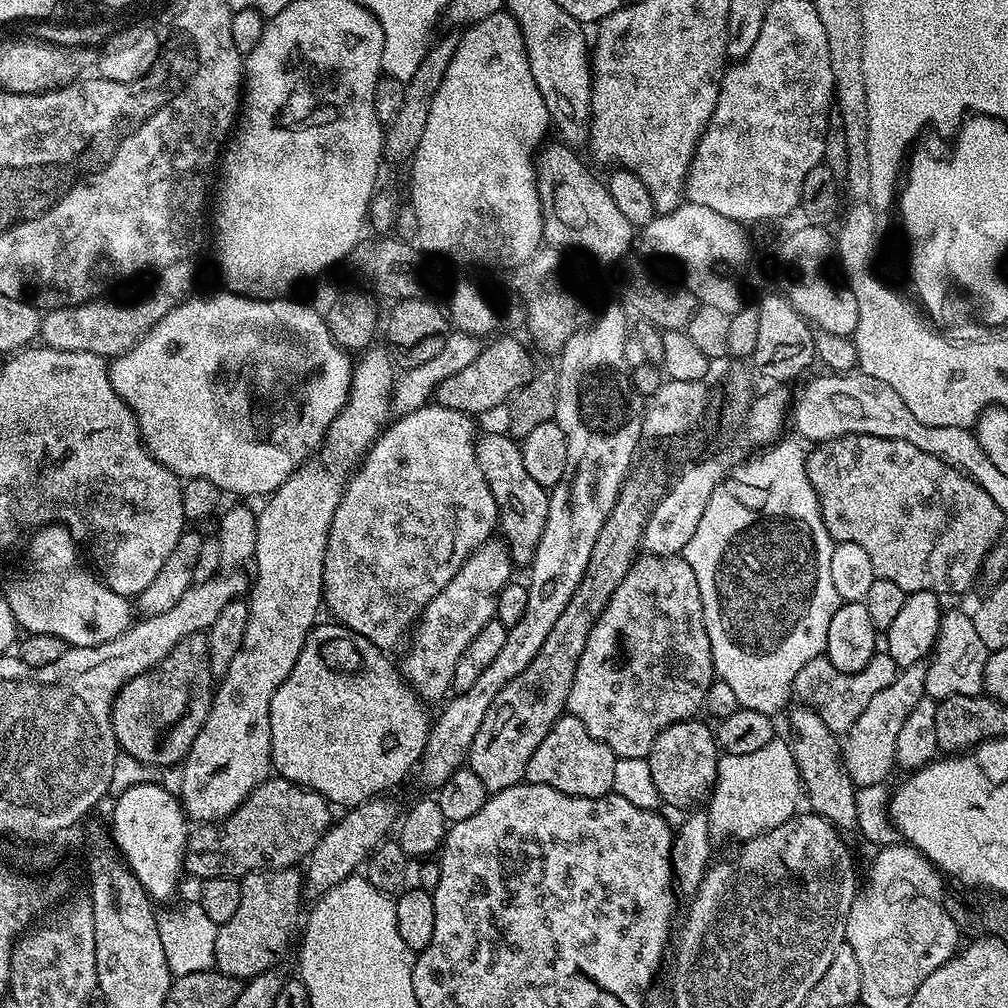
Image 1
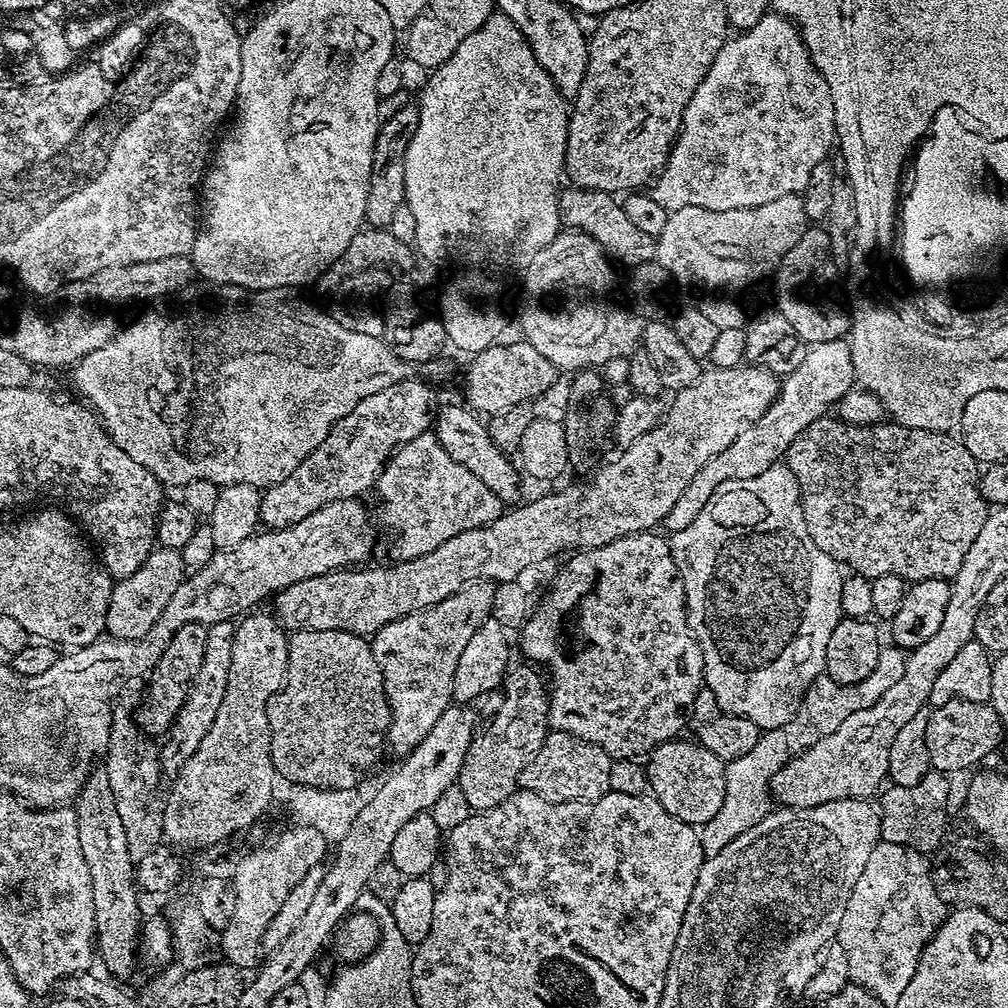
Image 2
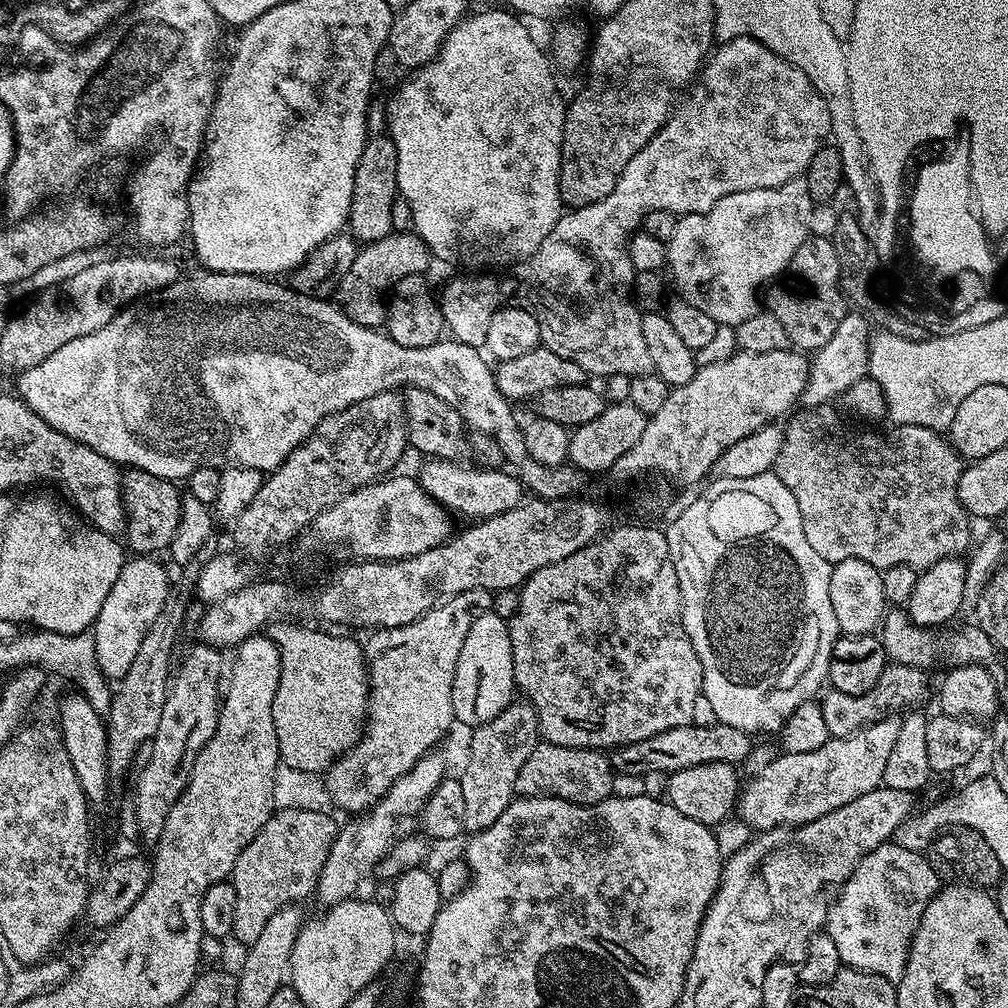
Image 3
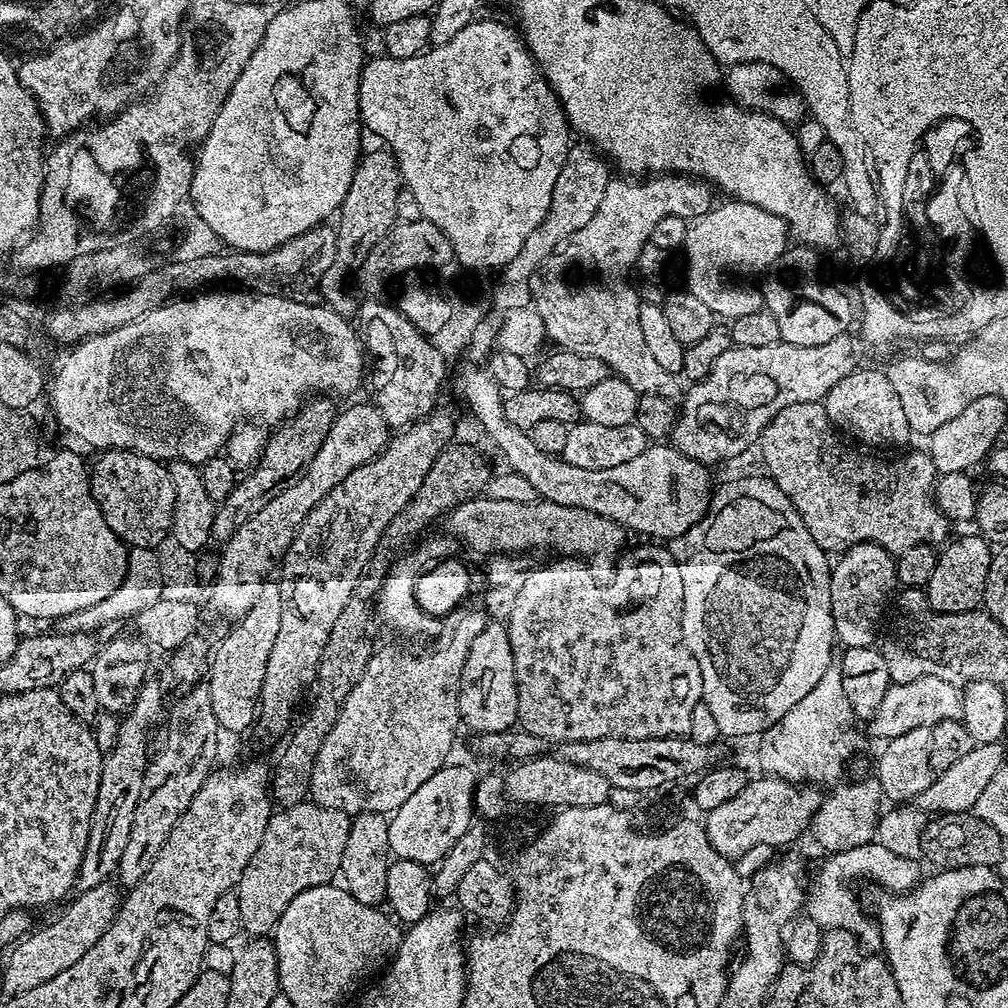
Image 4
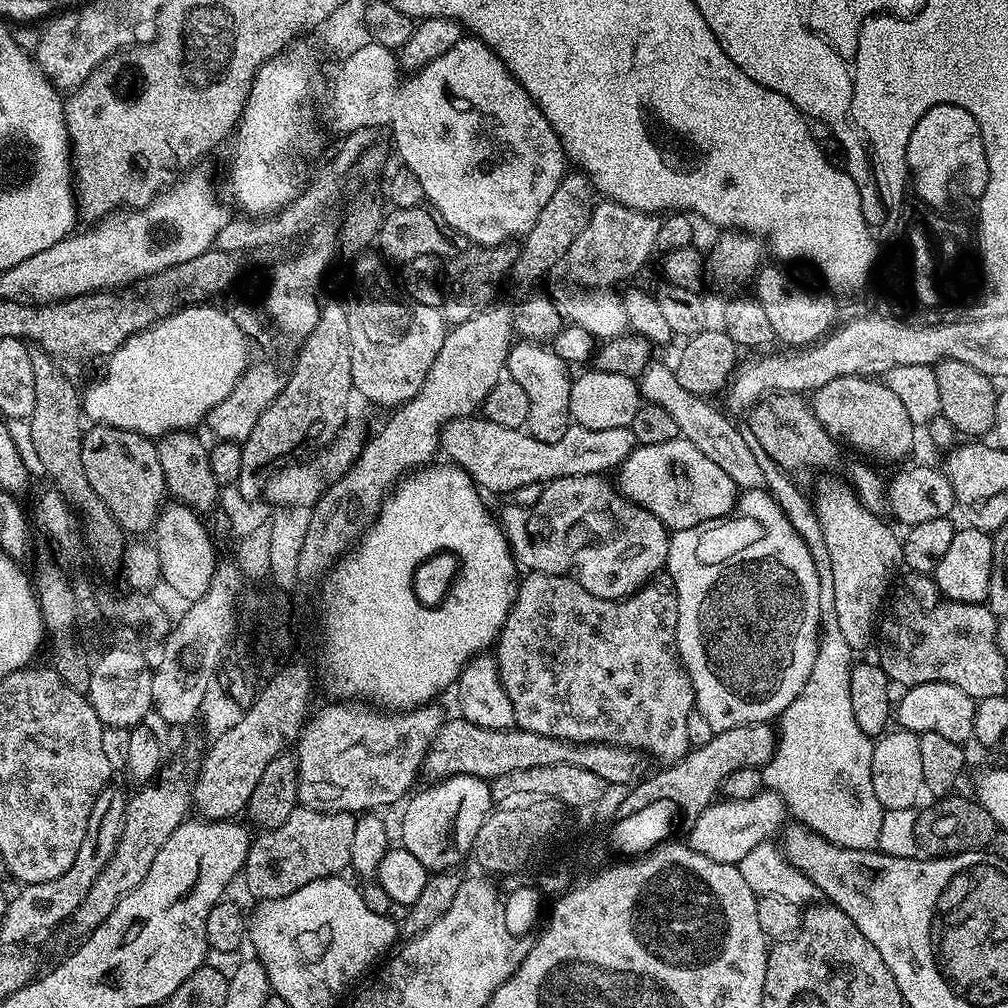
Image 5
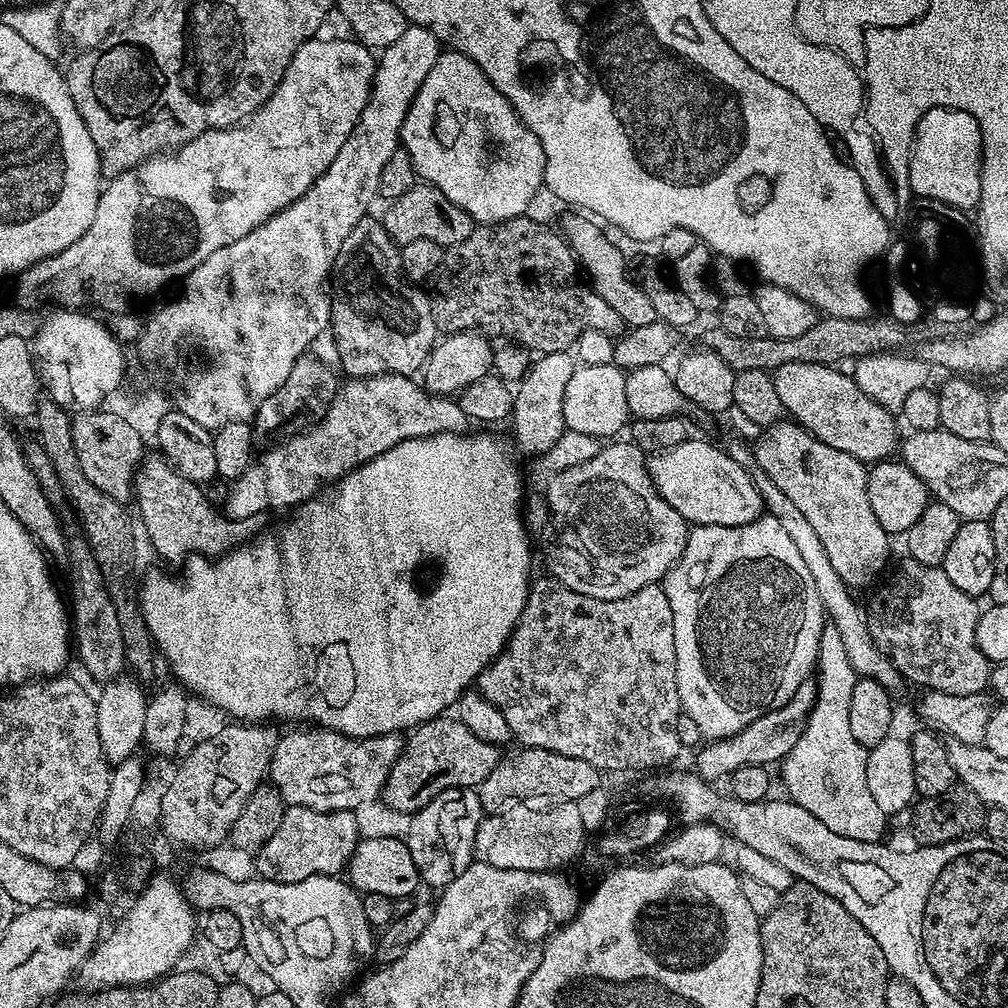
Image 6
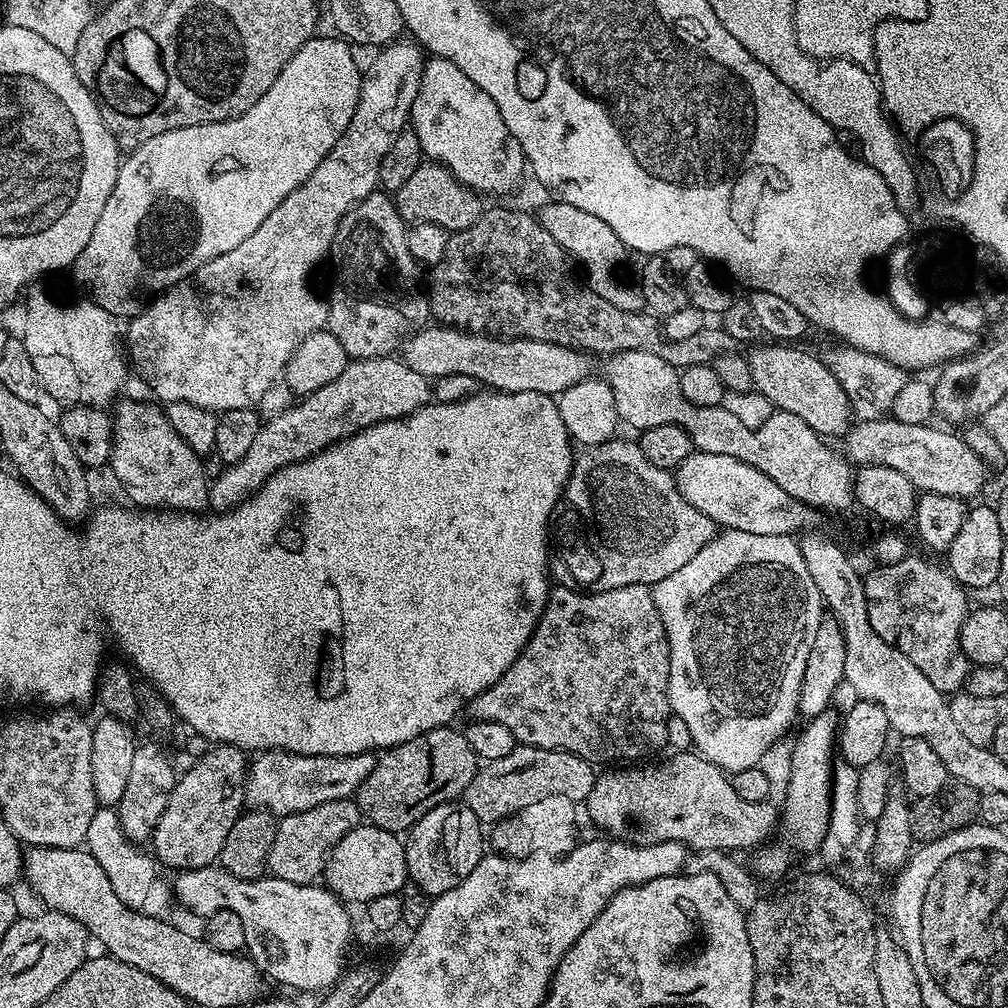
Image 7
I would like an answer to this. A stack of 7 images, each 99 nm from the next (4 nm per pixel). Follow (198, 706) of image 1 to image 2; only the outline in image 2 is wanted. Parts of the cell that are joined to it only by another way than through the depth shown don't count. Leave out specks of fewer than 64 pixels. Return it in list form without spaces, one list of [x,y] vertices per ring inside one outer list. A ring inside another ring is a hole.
[[[190,622],[186,626],[178,626],[174,638],[170,638],[170,646],[164,648],[162,658],[147,677],[148,689],[144,692],[144,701],[135,709],[134,717],[137,727],[145,734],[167,733],[174,722],[178,710],[188,697],[190,686],[194,682],[194,674],[198,674],[198,666],[202,666],[202,654],[206,654],[207,624]],[[152,676],[152,677],[151,677]]]

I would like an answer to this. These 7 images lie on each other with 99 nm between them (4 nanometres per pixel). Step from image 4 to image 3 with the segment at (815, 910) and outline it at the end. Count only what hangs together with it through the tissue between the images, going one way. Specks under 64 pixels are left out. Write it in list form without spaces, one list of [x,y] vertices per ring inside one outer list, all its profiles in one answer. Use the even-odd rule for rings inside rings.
[[[889,842],[870,850],[858,862],[854,874],[842,886],[836,901],[828,911],[826,930],[838,946],[841,965],[856,968],[860,972],[878,974],[882,978],[898,982],[904,977],[908,951],[911,950],[912,937],[918,930],[920,919],[929,900],[936,897],[942,887],[941,877],[932,869],[931,859],[923,851],[903,849],[902,846]]]

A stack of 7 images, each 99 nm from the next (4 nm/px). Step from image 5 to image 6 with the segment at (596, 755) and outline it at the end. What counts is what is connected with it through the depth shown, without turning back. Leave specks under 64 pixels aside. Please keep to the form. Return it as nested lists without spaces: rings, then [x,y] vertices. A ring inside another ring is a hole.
[[[448,714],[437,716],[411,729],[398,762],[394,762],[390,770],[390,778],[386,778],[382,800],[389,807],[409,814],[417,812],[446,790],[476,788],[490,770],[500,765],[502,753],[497,745],[474,738],[462,721],[450,717]]]

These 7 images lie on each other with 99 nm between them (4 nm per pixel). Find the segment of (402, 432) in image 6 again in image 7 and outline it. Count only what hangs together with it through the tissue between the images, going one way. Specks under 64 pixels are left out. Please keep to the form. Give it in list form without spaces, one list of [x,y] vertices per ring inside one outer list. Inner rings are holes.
[[[395,355],[352,360],[338,378],[303,397],[298,402],[301,404],[269,420],[267,417],[261,423],[258,438],[254,438],[250,450],[246,450],[238,462],[224,467],[211,481],[208,503],[216,512],[227,512],[247,500],[278,470],[302,462],[371,424],[400,420],[411,412],[417,412],[432,399],[429,377],[418,374],[418,370],[410,370],[410,366]]]

